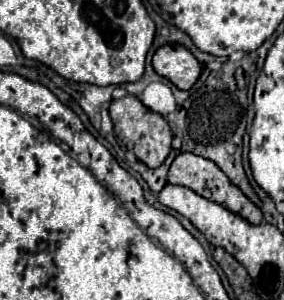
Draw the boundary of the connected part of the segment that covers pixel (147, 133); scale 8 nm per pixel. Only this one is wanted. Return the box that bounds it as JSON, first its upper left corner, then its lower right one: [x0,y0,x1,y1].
[110,95,172,167]

